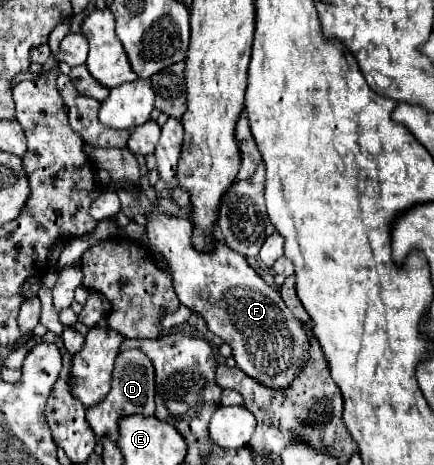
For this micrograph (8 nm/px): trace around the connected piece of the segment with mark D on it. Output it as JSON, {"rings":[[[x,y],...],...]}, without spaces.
{"rings":[[[138,349],[122,351],[116,357],[110,393],[98,405],[86,409],[86,421],[92,427],[98,443],[104,435],[112,441],[118,439],[118,419],[126,415],[154,415],[154,367],[152,361]]]}

